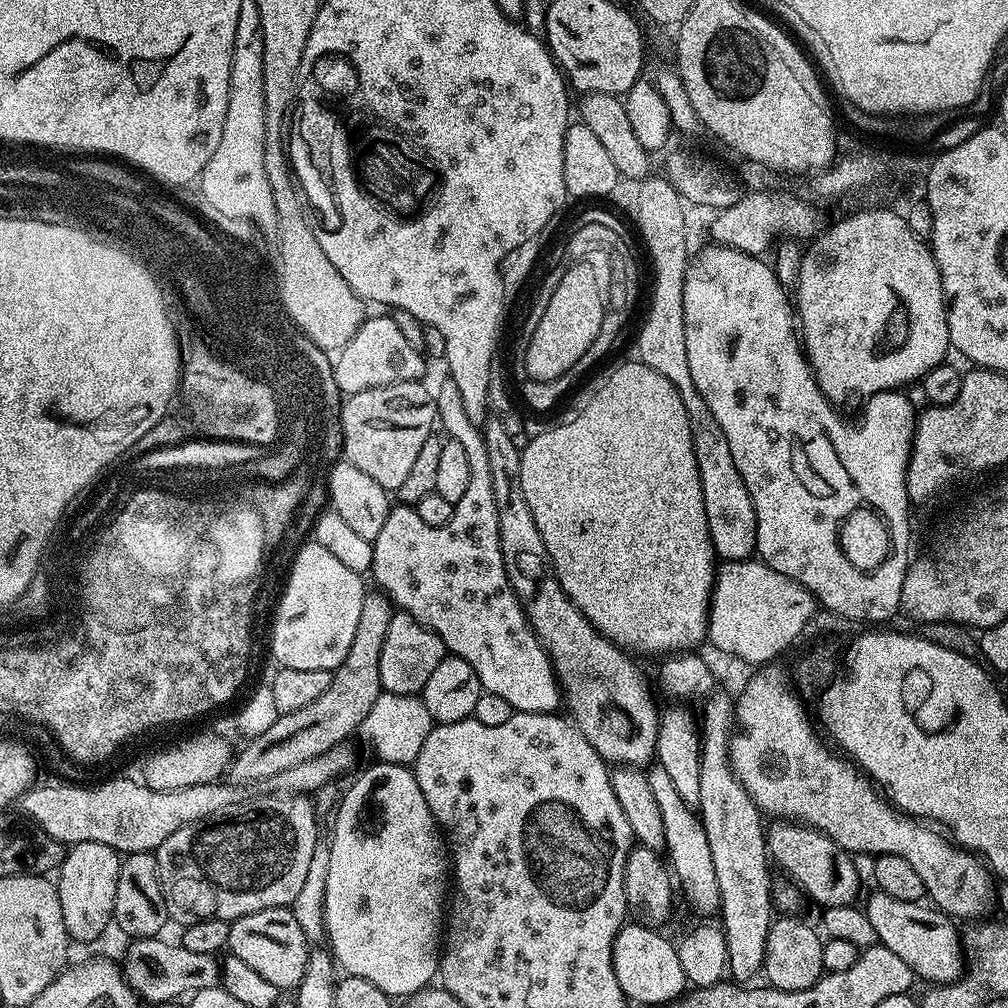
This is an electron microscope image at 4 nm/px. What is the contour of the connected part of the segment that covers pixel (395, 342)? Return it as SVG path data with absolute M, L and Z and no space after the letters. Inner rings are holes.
M388 314L369 315L354 334L354 338L350 338L350 342L346 342L346 346L339 349L337 356L340 357L335 357L334 360L336 381L341 393L348 396L358 394L362 390L374 390L378 386L425 379L425 353L406 342L405 336L398 330L397 323Z

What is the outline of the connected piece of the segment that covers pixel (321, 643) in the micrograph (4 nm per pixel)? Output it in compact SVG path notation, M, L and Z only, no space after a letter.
M314 542L305 543L295 556L272 624L272 656L280 668L332 672L350 654L366 587L360 581L361 573L342 566L330 550Z

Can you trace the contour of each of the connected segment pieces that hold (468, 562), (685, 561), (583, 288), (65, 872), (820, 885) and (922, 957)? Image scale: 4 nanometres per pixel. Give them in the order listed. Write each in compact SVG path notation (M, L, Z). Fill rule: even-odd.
M444 378L434 388L434 395L439 427L444 427L447 435L462 442L462 447L466 449L470 461L470 486L455 504L454 518L442 526L426 526L426 522L417 520L415 507L401 503L389 507L386 522L382 530L378 530L378 538L372 541L374 558L370 576L376 579L375 587L399 611L410 614L431 632L437 632L451 655L474 666L474 674L478 674L483 691L498 694L498 698L510 702L510 706L518 712L555 713L559 709L556 707L562 704L560 681L552 669L548 651L541 646L540 639L530 626L506 574L498 530L498 506L494 502L494 482L490 480L490 457L486 454L481 425L470 422L462 406L462 394L458 394L458 386L454 386L451 378Z
M639 362L614 369L612 377L601 386L596 397L573 420L568 420L557 428L548 428L545 432L536 432L529 445L521 451L520 461L522 494L526 498L526 506L530 506L530 514L534 514L534 522L538 522L538 534L542 534L542 542L546 542L552 569L556 571L558 582L562 582L562 590L566 590L574 606L578 606L578 610L596 627L597 632L601 632L617 648L631 650L633 653L684 654L689 650L699 649L696 647L705 643L708 634L708 605L712 603L712 588L716 584L718 557L710 538L710 526L706 522L700 467L694 454L686 406L682 406L682 398L678 398L678 390L674 390L670 378Z
M581 262L566 268L562 280L547 303L537 329L526 342L525 373L538 380L556 379L570 370L597 337L606 315L606 296L600 293L600 276L592 262Z
M102 842L73 844L65 851L54 883L58 890L58 898L62 902L62 922L66 922L66 930L73 941L96 940L107 930L108 924L110 928L113 923L114 894L118 894L118 870L121 859L121 853L115 852L110 846L102 846Z
M780 818L766 828L768 855L777 869L785 872L787 879L800 889L805 897L820 904L821 909L843 904L856 904L860 892L860 872L856 869L853 853L840 848L826 834L799 822Z
M879 890L873 891L873 896L862 904L866 918L870 918L870 923L876 931L876 939L879 943L886 946L886 950L894 950L894 954L898 954L898 958L902 958L902 962L906 962L906 966L910 966L913 977L920 976L924 982L931 985L948 984L963 975L966 961L963 954L963 939L959 929L955 928L955 924L951 917L945 915L939 908L928 902L915 900L914 902L902 902L902 898L890 898L890 894Z

